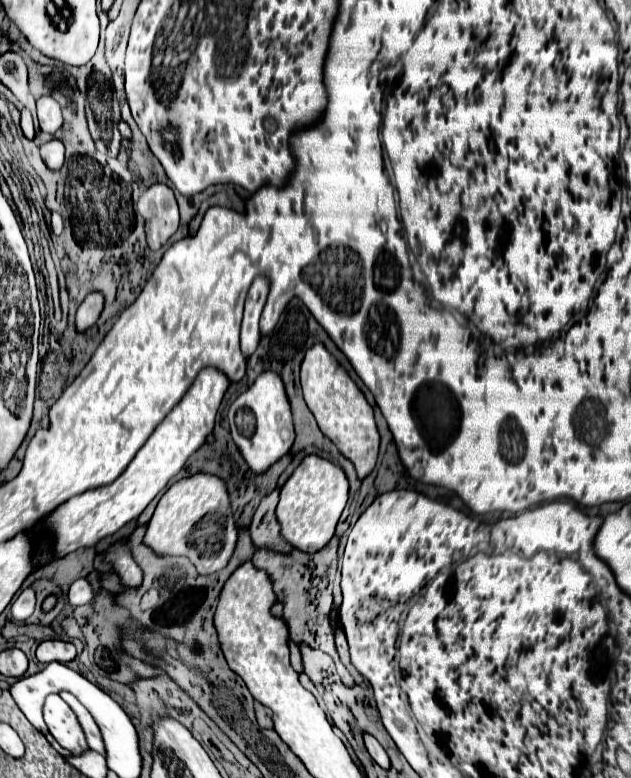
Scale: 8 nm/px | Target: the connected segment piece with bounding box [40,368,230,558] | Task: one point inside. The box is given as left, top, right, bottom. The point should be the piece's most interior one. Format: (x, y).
(84, 520)

